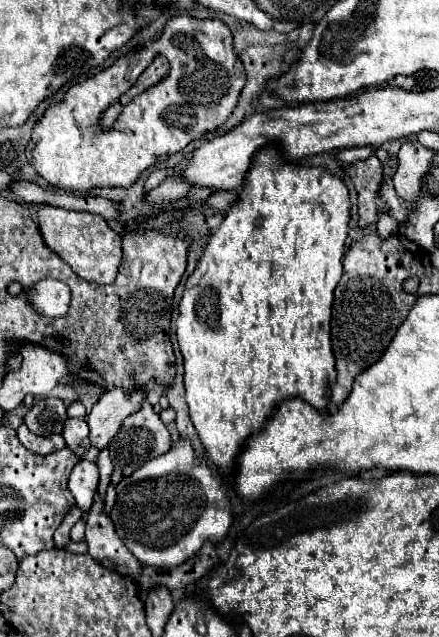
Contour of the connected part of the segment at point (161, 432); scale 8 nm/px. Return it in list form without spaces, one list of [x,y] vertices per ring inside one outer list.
[[[145,403],[145,407],[137,411],[137,415],[131,415],[129,419],[125,419],[125,423],[121,425],[121,431],[113,437],[113,443],[109,443],[113,469],[121,471],[123,477],[131,475],[135,469],[145,465],[149,459],[163,455],[169,449],[171,449],[171,433],[167,431],[165,423],[159,419],[159,415],[153,411],[149,403]]]

